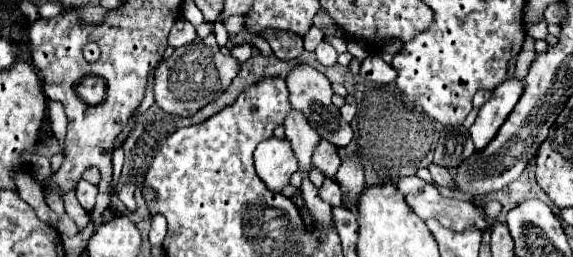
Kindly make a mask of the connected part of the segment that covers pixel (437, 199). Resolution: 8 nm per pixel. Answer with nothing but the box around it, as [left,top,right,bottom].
[395,176,491,232]

